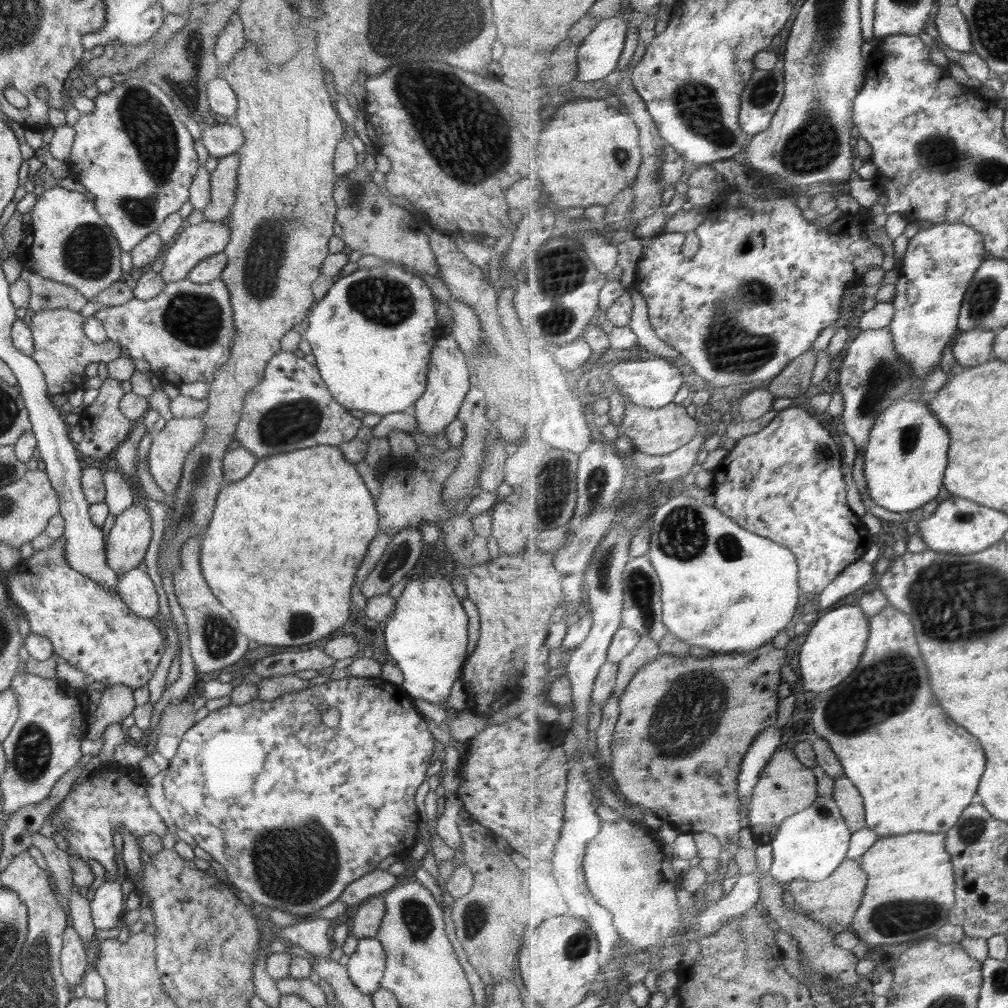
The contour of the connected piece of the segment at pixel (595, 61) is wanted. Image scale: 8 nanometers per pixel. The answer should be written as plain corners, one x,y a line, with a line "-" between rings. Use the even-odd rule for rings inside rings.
621,16
604,19
579,48
578,81
608,78
620,66
628,42
628,24

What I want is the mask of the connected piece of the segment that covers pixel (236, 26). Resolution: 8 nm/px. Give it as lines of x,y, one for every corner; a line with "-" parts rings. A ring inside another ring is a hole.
238,11
234,12
227,24
218,33
216,45
214,45
214,54
220,65
232,63
234,53
240,51
244,45
245,36
243,35
243,25

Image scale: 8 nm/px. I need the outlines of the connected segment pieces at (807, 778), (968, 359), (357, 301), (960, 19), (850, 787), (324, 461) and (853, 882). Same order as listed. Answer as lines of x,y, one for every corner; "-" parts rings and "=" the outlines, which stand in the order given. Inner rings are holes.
780,749
768,763
768,768
762,771
762,778
756,786
751,801
749,828
758,845
772,844
779,835
780,828
793,817
813,804
820,798
819,780
813,769
808,768
796,754
795,749
=
972,329
963,331
953,347
956,358
965,367
988,363
994,352
998,331
992,329
=
391,263
388,266
376,266
376,268
358,268
355,272
338,279
332,285
332,288
328,289
326,296
313,304
312,312
308,316
308,329
302,334
310,343
312,354
315,356
316,368
318,368
322,380
326,383
330,394
336,401
349,410
362,410
366,414
379,414
383,417
391,412
406,410
422,396
424,389
426,389
426,381
428,381
432,345
444,333
442,325
437,321
435,300
436,296
432,294
430,288
420,278
419,274
399,263
=
958,4
941,7
937,19
937,29
942,36
942,41
954,50
972,52
974,50
974,37
965,13
=
848,776
838,777
834,796
853,833
867,827
867,805
855,781
=
319,445
258,459
254,470
246,478
232,482
220,490
214,516
208,524
208,530
206,530
202,546
200,546
200,570
202,570
204,580
208,582
208,588
212,588
212,594
236,618
238,628
240,628
240,632
244,632
244,636
248,636
250,640
258,642
259,645
300,646
316,642
337,628
348,624
352,580
354,580
354,574
356,574
362,558
366,556
368,542
372,542
372,538
378,534
378,512
374,508
375,501
366,488
364,480
358,474
356,466
346,461
337,447
=
848,858
830,878
821,881
798,879
787,884
787,889
795,897
796,904
808,911
810,918
837,934
852,930
855,917
863,907
870,879
870,873
859,859

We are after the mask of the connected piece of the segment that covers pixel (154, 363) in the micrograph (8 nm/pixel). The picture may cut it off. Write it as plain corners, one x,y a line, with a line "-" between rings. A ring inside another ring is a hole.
187,278
168,282
163,291
150,300
134,297
125,304
104,307
92,316
104,325
107,337
124,348
127,356
132,360
139,358
148,361
151,372
162,386
168,383
180,386
192,382
212,382
216,367
230,358
232,343
236,338
230,292
220,278
204,284
194,283

